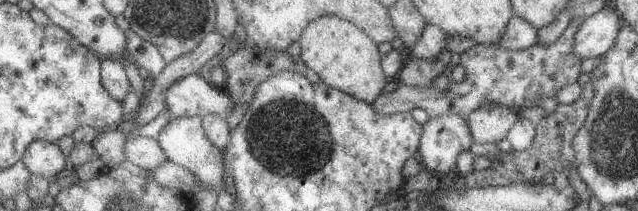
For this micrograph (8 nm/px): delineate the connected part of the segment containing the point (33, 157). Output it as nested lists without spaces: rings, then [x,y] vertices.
[[[34,141],[30,144],[22,160],[32,175],[51,179],[64,169],[70,169],[71,163],[56,144],[48,141]]]

